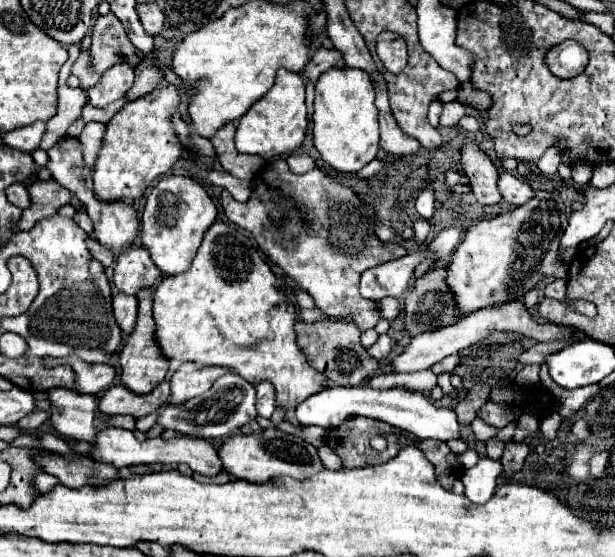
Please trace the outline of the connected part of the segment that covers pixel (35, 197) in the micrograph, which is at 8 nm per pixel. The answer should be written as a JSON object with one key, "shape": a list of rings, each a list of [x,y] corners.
{"shape":[[[52,179],[34,181],[26,189],[30,195],[30,207],[22,211],[22,217],[18,221],[18,229],[21,231],[30,230],[30,227],[34,227],[34,223],[40,217],[54,215],[62,205],[70,203],[70,199],[72,199],[72,193]]]}

